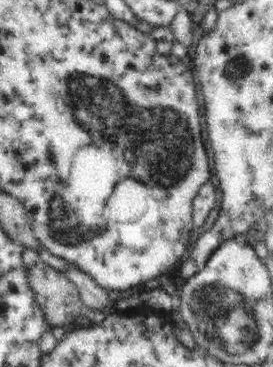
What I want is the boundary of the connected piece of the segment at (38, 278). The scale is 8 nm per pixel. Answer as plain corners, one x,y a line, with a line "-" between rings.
38,260
27,268
27,278
35,293
35,300
43,308
49,329
72,323
75,317
87,312
78,288
66,277
64,271

